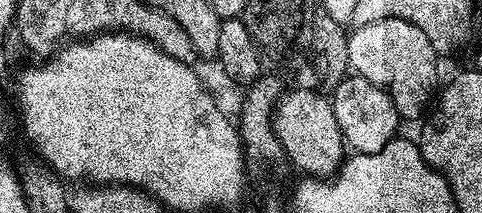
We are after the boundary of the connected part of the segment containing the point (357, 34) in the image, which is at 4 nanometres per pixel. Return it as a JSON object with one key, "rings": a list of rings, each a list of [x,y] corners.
{"rings":[[[400,17],[359,23],[354,29],[349,33],[348,44],[351,69],[359,77],[388,90],[401,119],[421,119],[438,74],[438,53],[428,36],[418,25]]]}

